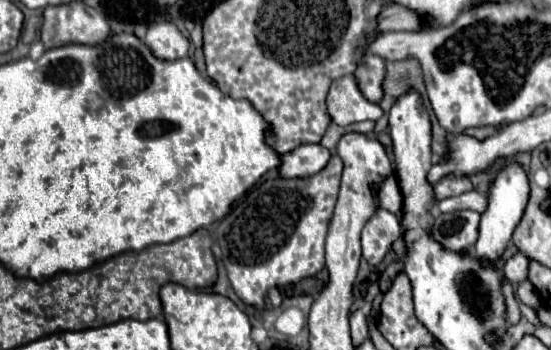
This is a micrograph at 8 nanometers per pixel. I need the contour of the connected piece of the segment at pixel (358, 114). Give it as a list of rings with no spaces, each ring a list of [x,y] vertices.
[[[355,74],[337,78],[333,82],[327,96],[327,108],[331,120],[339,126],[349,126],[363,120],[379,120],[383,116],[383,108],[379,104],[363,98]]]

